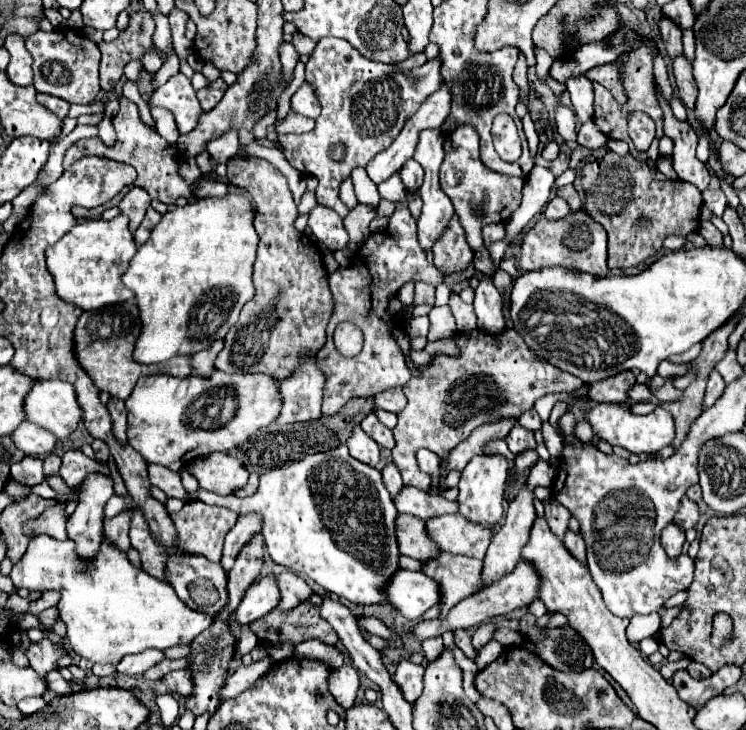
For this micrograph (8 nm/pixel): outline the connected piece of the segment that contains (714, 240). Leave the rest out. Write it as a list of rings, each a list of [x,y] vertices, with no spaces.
[[[701,221],[698,232],[703,236],[708,245],[723,247],[723,234],[710,221]]]

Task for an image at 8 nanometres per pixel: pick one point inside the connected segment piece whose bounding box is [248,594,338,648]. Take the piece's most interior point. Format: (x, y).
(304, 622)

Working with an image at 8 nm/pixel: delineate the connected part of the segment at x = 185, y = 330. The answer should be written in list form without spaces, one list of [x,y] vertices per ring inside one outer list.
[[[228,194],[226,198],[200,198],[198,202],[180,206],[162,216],[162,222],[138,248],[122,276],[124,286],[134,292],[140,310],[140,336],[134,348],[136,362],[160,364],[174,356],[192,356],[198,350],[210,348],[212,342],[222,340],[238,322],[242,306],[254,296],[252,264],[256,258],[258,234],[252,222],[254,210],[250,200],[236,194]]]

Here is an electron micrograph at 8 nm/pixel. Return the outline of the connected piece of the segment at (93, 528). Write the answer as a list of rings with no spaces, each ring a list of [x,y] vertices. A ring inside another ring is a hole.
[[[100,472],[88,474],[80,484],[80,502],[68,520],[68,538],[76,542],[76,552],[88,562],[102,542],[102,510],[112,494],[112,478]]]

